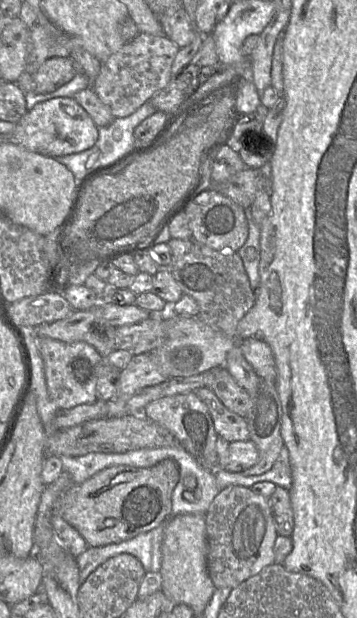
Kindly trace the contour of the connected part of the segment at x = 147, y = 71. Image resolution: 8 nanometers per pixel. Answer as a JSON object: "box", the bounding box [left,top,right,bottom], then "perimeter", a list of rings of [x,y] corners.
{"box":[91,33,180,118],"perimeter":[[[138,33],[105,62],[101,62],[98,76],[91,87],[100,100],[110,107],[115,118],[134,113],[172,79],[171,67],[180,48],[165,35]]]}

